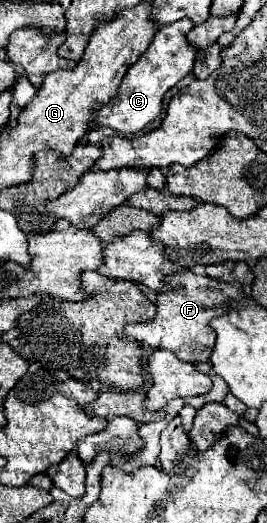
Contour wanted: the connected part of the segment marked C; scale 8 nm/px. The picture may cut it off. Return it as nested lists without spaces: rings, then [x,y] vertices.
[[[183,17],[165,27],[161,25],[157,35],[153,37],[153,41],[149,43],[147,51],[125,73],[117,95],[99,109],[99,113],[93,121],[93,127],[105,125],[105,127],[111,127],[111,129],[123,131],[123,133],[135,133],[135,131],[141,131],[143,127],[147,127],[159,115],[163,95],[175,83],[179,83],[187,73],[191,73],[191,69],[195,65],[195,57],[197,57],[199,49],[195,49],[195,45],[191,45],[187,41],[187,33],[193,27],[195,27],[195,23],[189,17]]]

